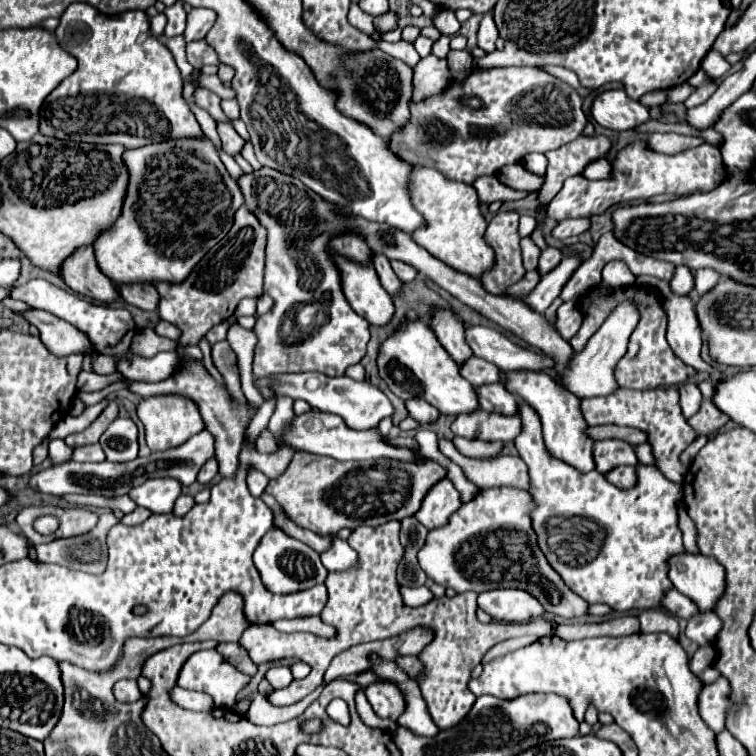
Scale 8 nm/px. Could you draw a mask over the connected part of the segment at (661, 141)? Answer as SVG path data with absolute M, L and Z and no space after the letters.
M651 134L647 138L649 148L653 148L655 152L663 152L663 154L675 154L681 152L685 148L693 148L697 144L701 144L701 138L693 138L693 136L681 136L681 134Z

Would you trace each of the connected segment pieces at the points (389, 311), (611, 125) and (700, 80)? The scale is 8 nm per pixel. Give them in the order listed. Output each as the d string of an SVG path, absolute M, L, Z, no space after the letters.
M337 256L337 268L341 272L341 284L345 298L349 300L351 308L363 316L373 326L385 326L393 314L393 298L381 288L377 274L371 266L361 266L347 258Z
M609 90L595 96L591 116L609 130L631 130L649 120L649 108L629 98L623 90Z
M697 70L697 72L689 78L689 84L691 84L691 86L697 86L697 90L695 90L695 94L691 94L691 96L683 102L687 108L693 108L693 106L697 106L697 104L703 104L703 102L717 90L717 84L715 84L715 82L709 82L709 80L703 76L703 70Z

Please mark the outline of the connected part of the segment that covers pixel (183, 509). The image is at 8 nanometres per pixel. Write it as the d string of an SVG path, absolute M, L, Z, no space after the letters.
M181 494L181 496L177 498L177 502L175 502L173 514L175 514L175 516L183 516L183 514L187 514L187 512L189 512L193 506L195 506L195 500L193 500L193 496Z

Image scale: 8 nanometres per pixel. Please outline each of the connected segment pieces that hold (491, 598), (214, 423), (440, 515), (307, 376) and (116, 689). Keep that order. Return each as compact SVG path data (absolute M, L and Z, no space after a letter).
M501 588L481 592L477 598L481 610L499 622L529 622L543 616L545 608L529 592L519 588Z
M199 362L189 364L187 368L183 368L181 372L177 372L175 376L167 378L165 382L157 382L157 384L147 384L147 382L131 382L131 392L141 394L143 398L151 398L151 396L167 396L167 394L177 394L177 396L185 396L191 398L203 420L205 420L205 428L215 436L215 458L219 462L219 474L221 478L233 478L233 474L237 474L239 468L239 454L243 450L243 430L249 424L251 416L255 414L255 408L249 406L239 406L227 390L223 390L211 374L207 374L203 370L203 366Z
M443 478L427 492L415 518L427 530L441 528L449 522L453 512L457 512L457 508L461 508L461 504L463 502L461 502L461 494L457 492L457 488L447 478Z
M297 372L297 374L285 374L285 376L273 376L273 392L275 396L289 396L293 400L301 398L311 404L311 408L319 408L321 412L339 414L349 428L365 430L365 428L377 428L379 420L393 414L393 406L389 398L375 388L369 382L357 382L347 376L331 378L321 372Z
M119 680L113 686L113 694L119 702L135 702L143 696L139 686L137 686L137 680Z

